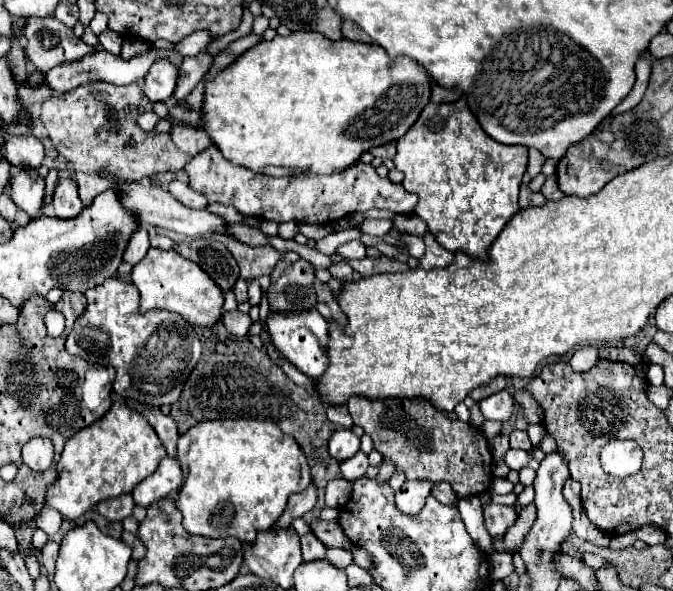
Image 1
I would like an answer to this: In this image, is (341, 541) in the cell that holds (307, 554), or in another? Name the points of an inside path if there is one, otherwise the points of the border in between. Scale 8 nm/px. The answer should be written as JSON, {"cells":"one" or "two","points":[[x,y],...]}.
{"cells":"two","points":[[311,532],[314,533],[314,535],[316,535],[316,537],[327,548]]}

